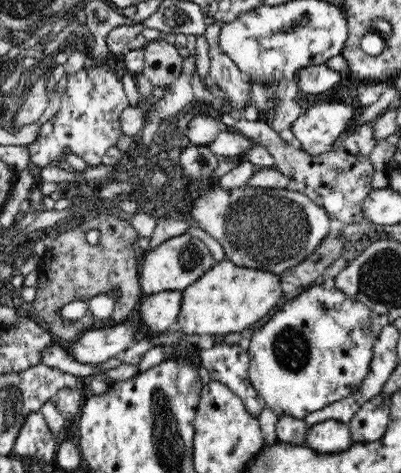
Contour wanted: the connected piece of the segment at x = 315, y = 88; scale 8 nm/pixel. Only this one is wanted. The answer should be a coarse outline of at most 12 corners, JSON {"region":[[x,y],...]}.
{"region":[[326,64],[306,65],[294,73],[300,90],[317,95],[342,79]]}

